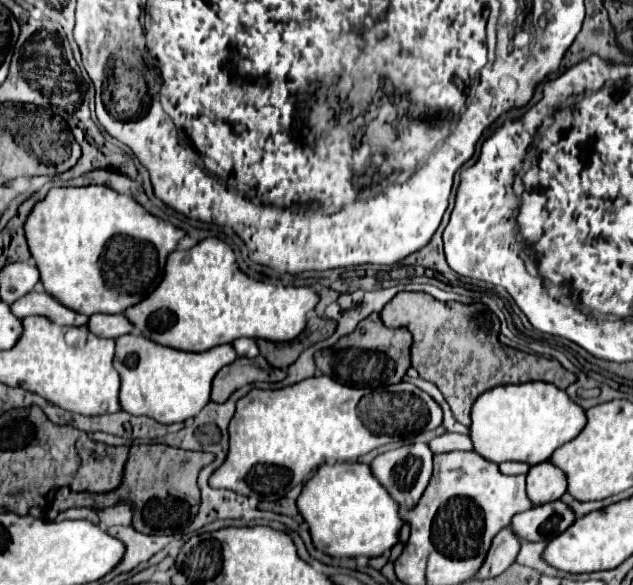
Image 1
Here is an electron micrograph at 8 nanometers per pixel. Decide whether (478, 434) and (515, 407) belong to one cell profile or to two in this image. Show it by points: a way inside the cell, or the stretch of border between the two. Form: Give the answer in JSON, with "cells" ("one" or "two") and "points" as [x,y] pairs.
{"cells":"one","points":[[497,422]]}

